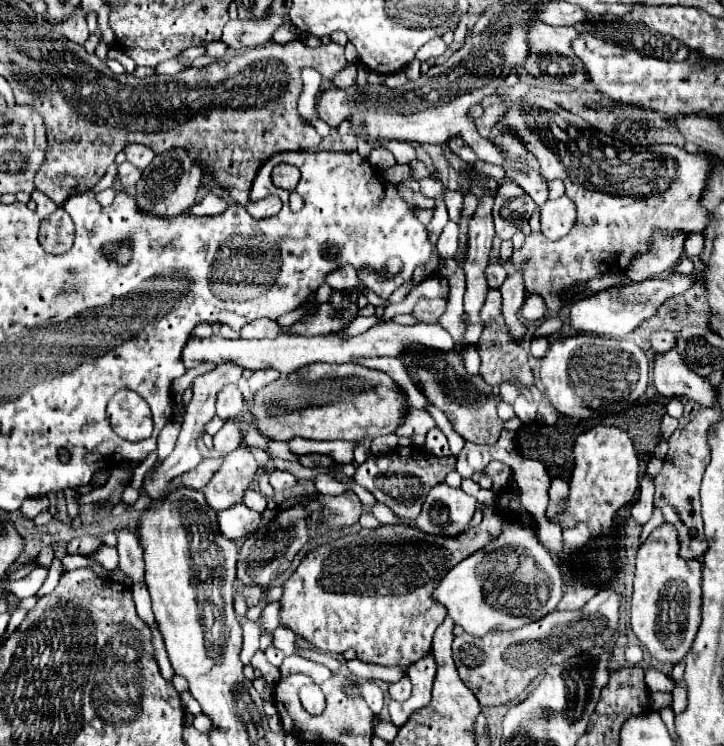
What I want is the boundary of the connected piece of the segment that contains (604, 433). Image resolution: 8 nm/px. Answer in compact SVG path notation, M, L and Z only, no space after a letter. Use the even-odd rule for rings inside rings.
M598 425L582 435L578 435L574 443L574 471L570 479L570 495L568 495L568 511L570 517L558 517L556 521L562 527L574 527L578 521L586 523L594 537L608 535L612 527L614 513L632 503L638 491L638 457L628 433Z

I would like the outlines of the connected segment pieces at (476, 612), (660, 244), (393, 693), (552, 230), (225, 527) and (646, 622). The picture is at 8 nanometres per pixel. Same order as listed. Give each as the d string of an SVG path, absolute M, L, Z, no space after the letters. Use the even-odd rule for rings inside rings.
M506 521L502 525L502 533L490 541L484 549L478 549L462 563L452 567L448 575L442 579L438 589L434 591L434 599L448 609L448 615L460 625L466 633L482 637L490 631L512 631L528 625L532 621L542 619L546 613L554 611L562 597L562 575L560 567L554 563L552 555L544 549L534 529L520 525L518 521Z
M654 231L650 255L642 255L642 259L634 259L626 275L634 281L642 281L642 279L658 277L660 273L672 269L682 255L686 237L688 235L684 231L670 231L670 233Z
M402 677L398 683L390 685L388 693L390 693L390 699L394 701L406 701L410 697L410 679Z
M566 195L556 201L548 199L540 211L540 231L552 241L562 239L576 223L576 205Z
M238 503L226 511L218 511L218 525L222 535L226 535L232 541L238 541L250 533L254 533L262 521L262 515L248 509L246 505Z
M662 523L640 545L636 555L634 595L632 595L632 631L646 645L652 657L664 663L678 663L692 647L700 623L700 559L682 559L678 531Z

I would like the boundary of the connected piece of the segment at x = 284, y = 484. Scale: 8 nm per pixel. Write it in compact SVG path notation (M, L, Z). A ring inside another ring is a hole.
M278 469L270 471L270 485L274 487L274 491L286 491L286 489L290 489L294 483L296 483L296 477L294 477L292 473L288 473L288 471L278 471Z

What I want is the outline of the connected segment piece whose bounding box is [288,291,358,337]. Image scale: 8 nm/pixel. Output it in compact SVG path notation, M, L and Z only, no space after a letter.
M332 291L332 303L320 305L316 315L304 317L288 333L308 335L308 337L336 333L344 325L348 325L356 317L356 313L358 313L356 305L352 305L346 297L342 297L342 291Z

